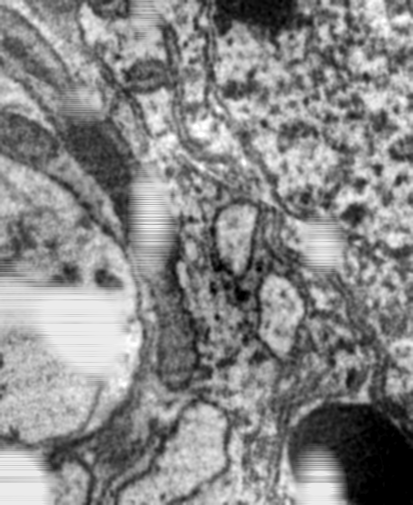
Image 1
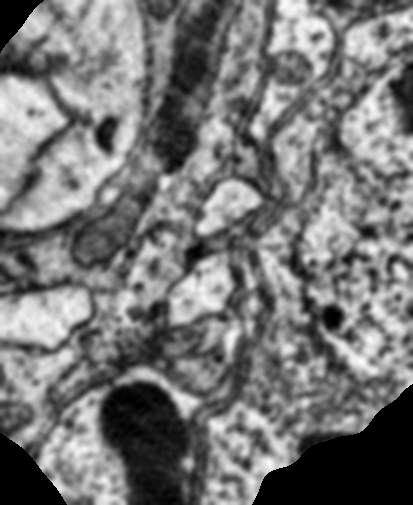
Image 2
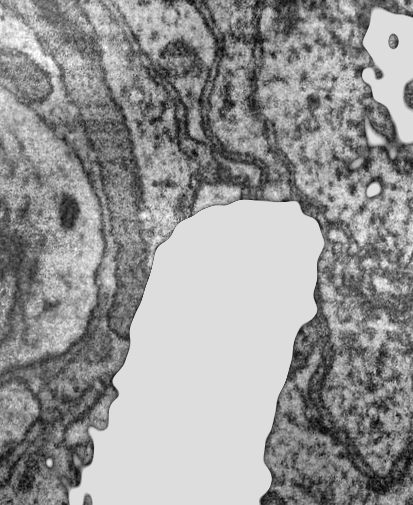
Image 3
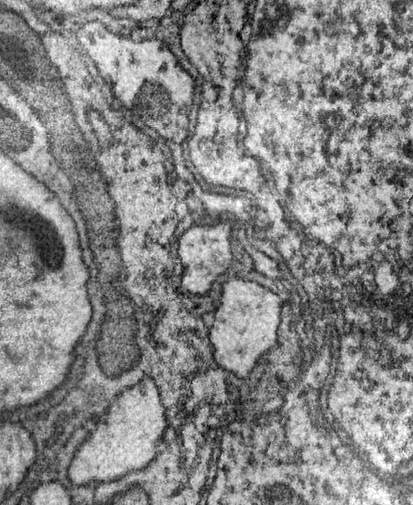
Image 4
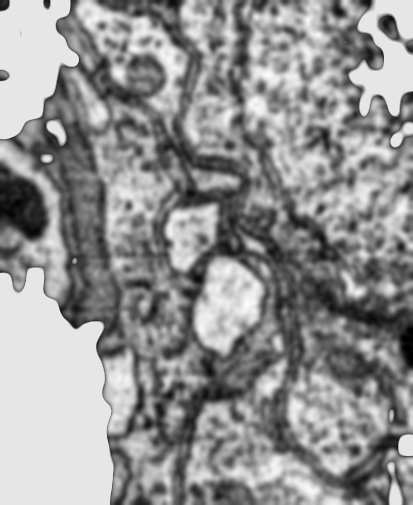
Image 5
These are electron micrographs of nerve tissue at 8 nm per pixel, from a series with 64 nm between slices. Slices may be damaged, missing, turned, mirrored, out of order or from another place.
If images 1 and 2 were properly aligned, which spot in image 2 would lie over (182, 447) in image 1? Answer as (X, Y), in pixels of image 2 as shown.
(36, 312)

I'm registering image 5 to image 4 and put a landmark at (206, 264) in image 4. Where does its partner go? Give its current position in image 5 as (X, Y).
(193, 243)

